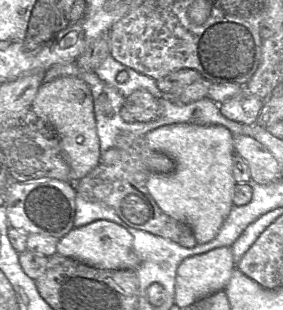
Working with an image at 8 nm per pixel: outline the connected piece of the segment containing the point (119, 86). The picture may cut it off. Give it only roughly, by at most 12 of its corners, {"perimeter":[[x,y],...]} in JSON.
{"perimeter":[[108,56],[94,73],[125,98],[137,90],[164,97],[154,79]]}

